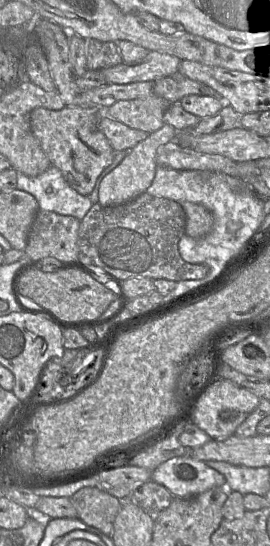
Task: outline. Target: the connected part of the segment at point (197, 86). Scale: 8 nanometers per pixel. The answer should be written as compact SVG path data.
M180 71L155 80L153 92L168 103L179 103L187 95L208 95L221 99L216 90L202 82L188 78Z

